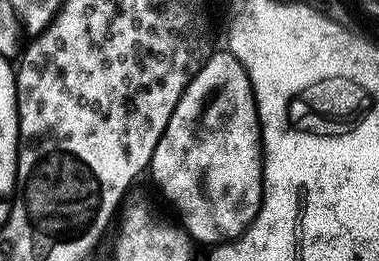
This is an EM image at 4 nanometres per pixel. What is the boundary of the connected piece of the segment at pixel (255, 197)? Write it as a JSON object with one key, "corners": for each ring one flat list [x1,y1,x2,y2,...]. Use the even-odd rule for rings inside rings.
{"corners":[[222,49,211,55,197,74,194,75,194,80,191,81,188,90,180,97,180,101,160,137,156,149,152,153,148,171,149,174,154,174,154,183,162,190,163,197,178,210,179,217,177,216,177,218,195,244,221,245,227,241,240,238,249,229,262,204,262,129,258,125,258,104,254,101,254,90,250,87,248,73,240,65,237,57,230,54,229,50]]}

